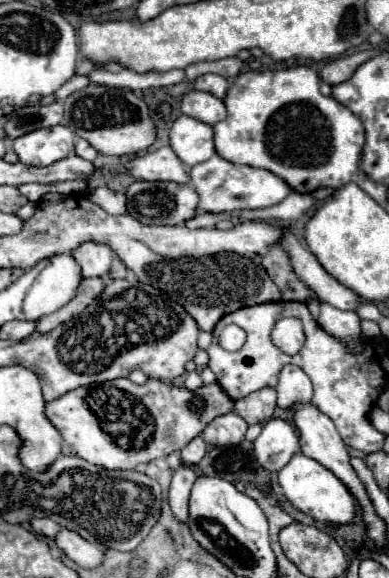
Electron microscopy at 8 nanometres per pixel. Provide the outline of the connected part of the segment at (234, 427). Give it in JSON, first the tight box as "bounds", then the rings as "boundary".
{"bounds":[201,413,247,447],"boundary":[[[225,413],[217,419],[213,419],[201,433],[203,441],[207,445],[215,445],[215,447],[225,447],[225,445],[237,445],[243,441],[247,431],[247,423],[237,417],[237,413]]]}

